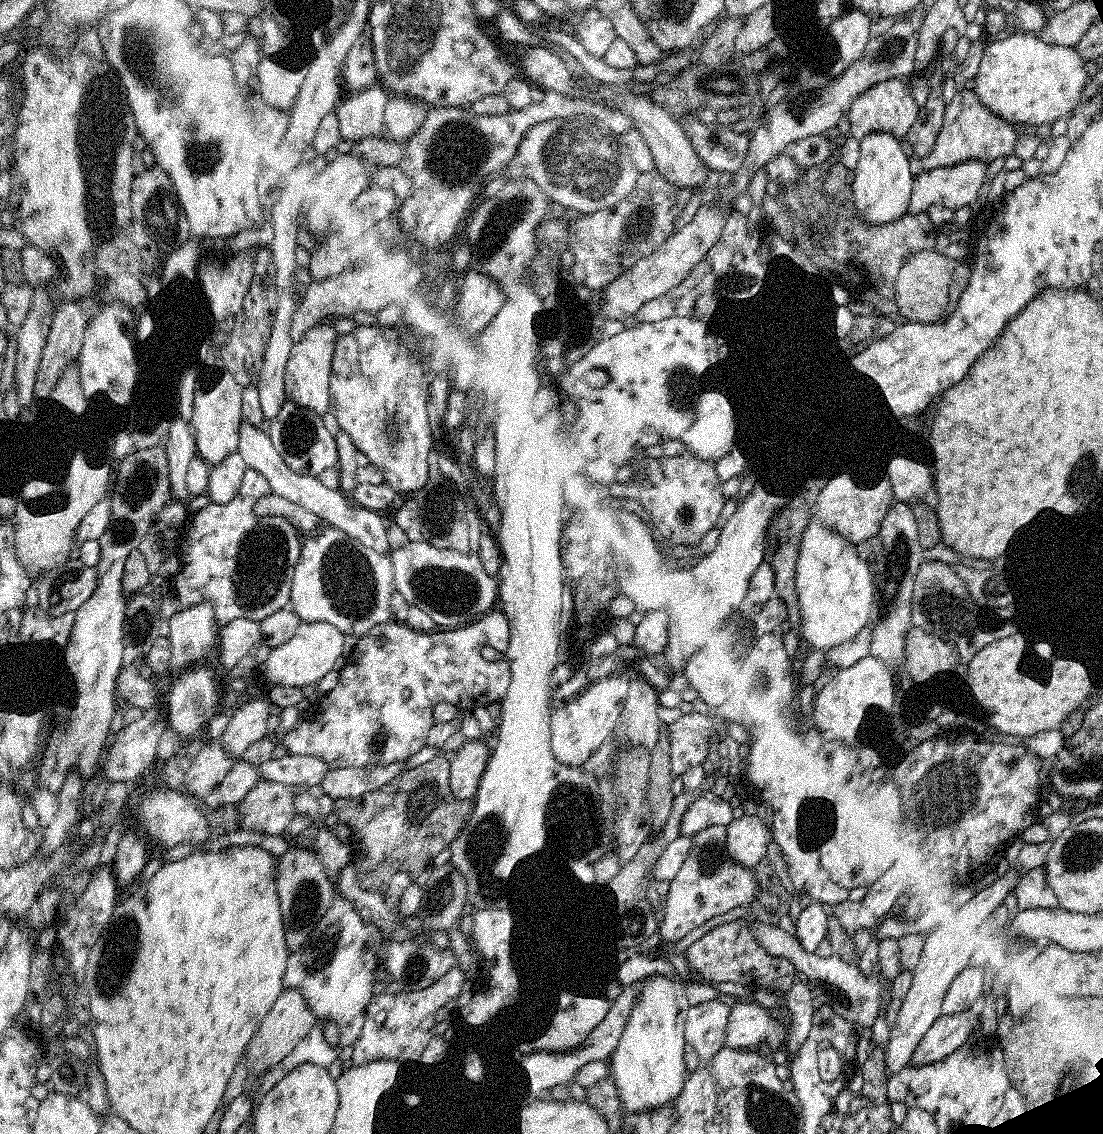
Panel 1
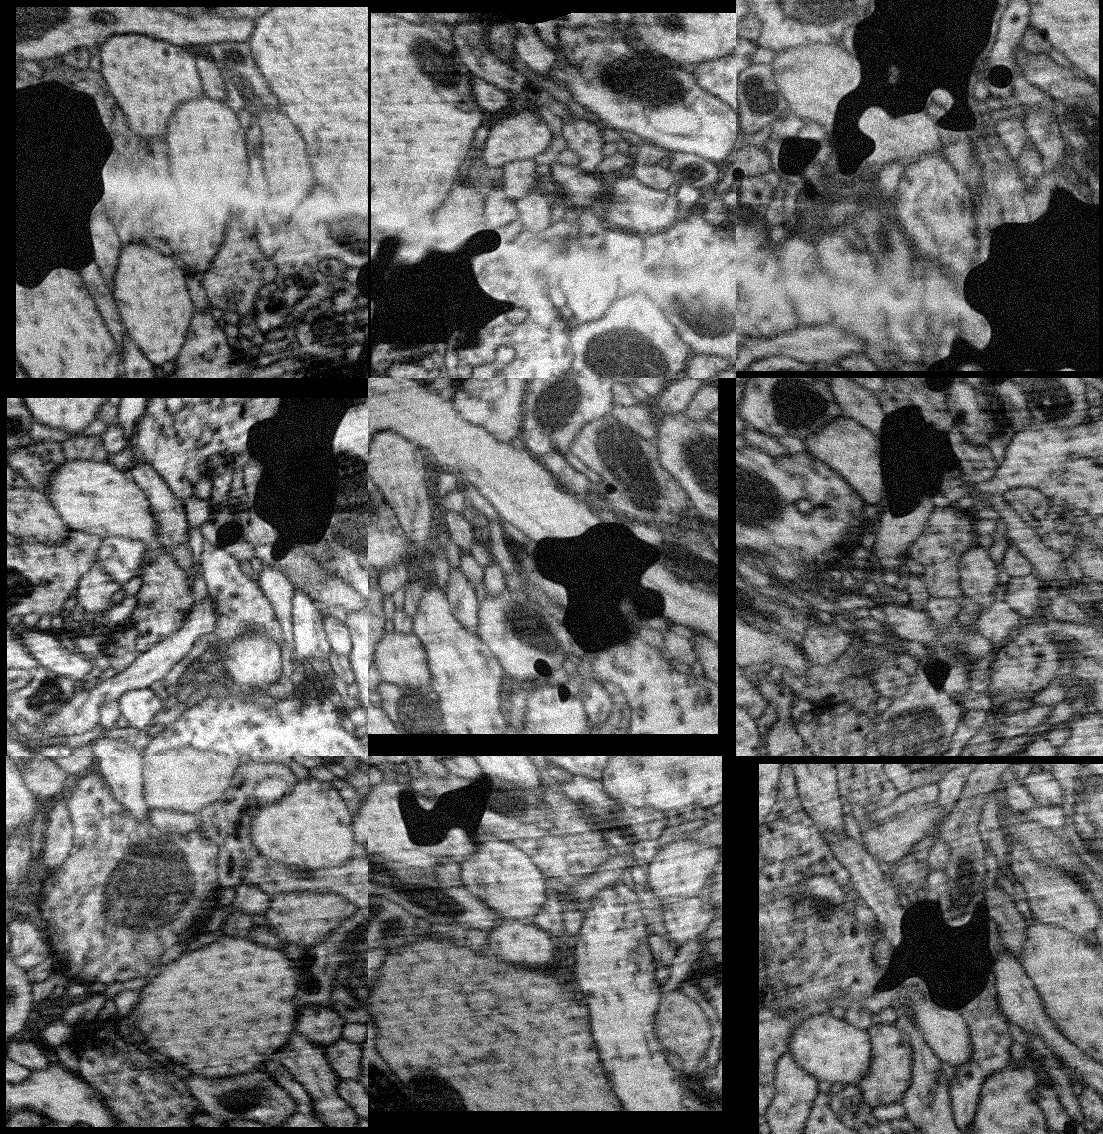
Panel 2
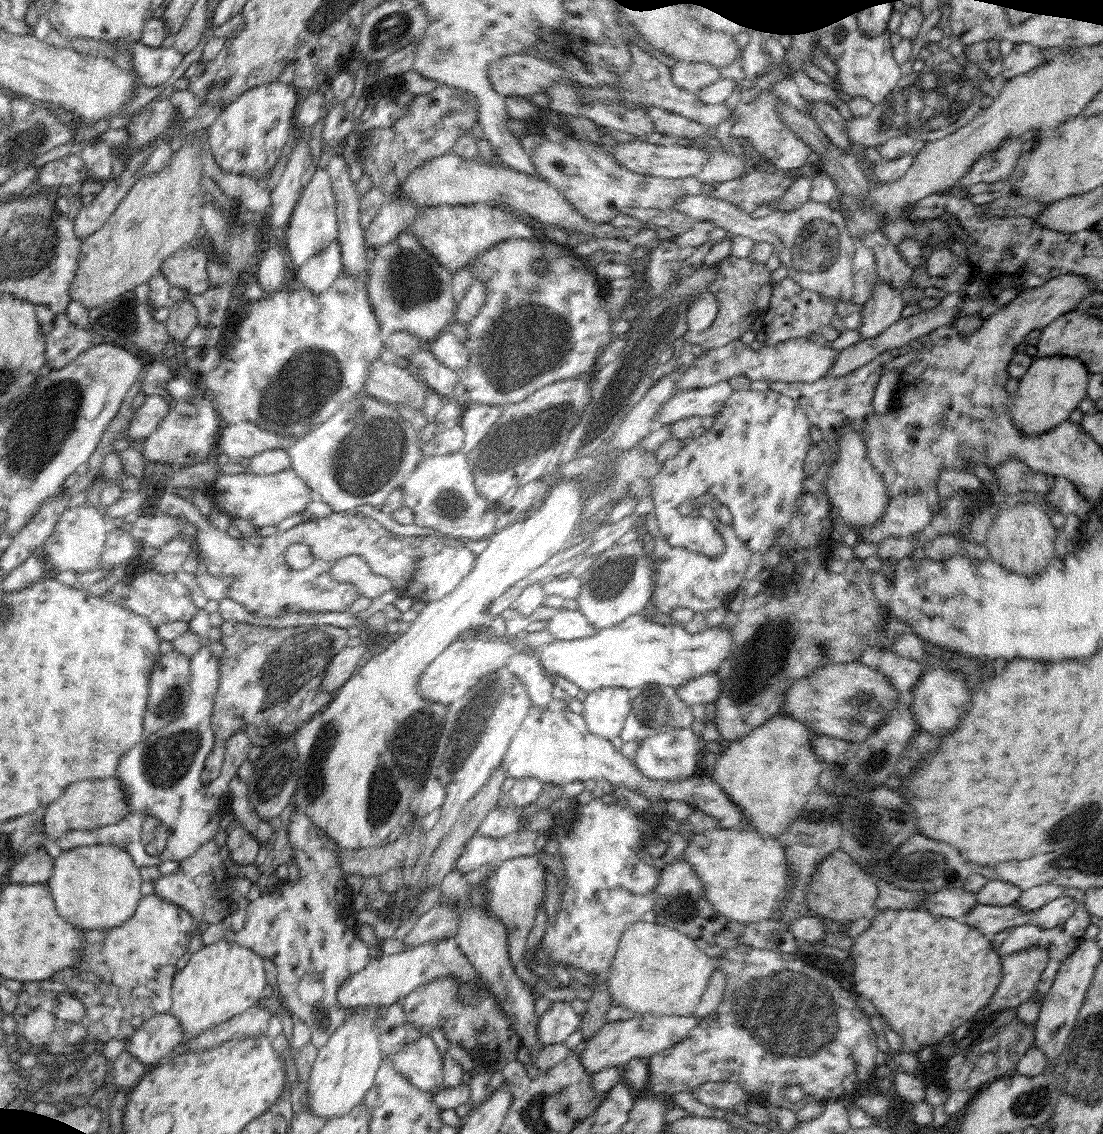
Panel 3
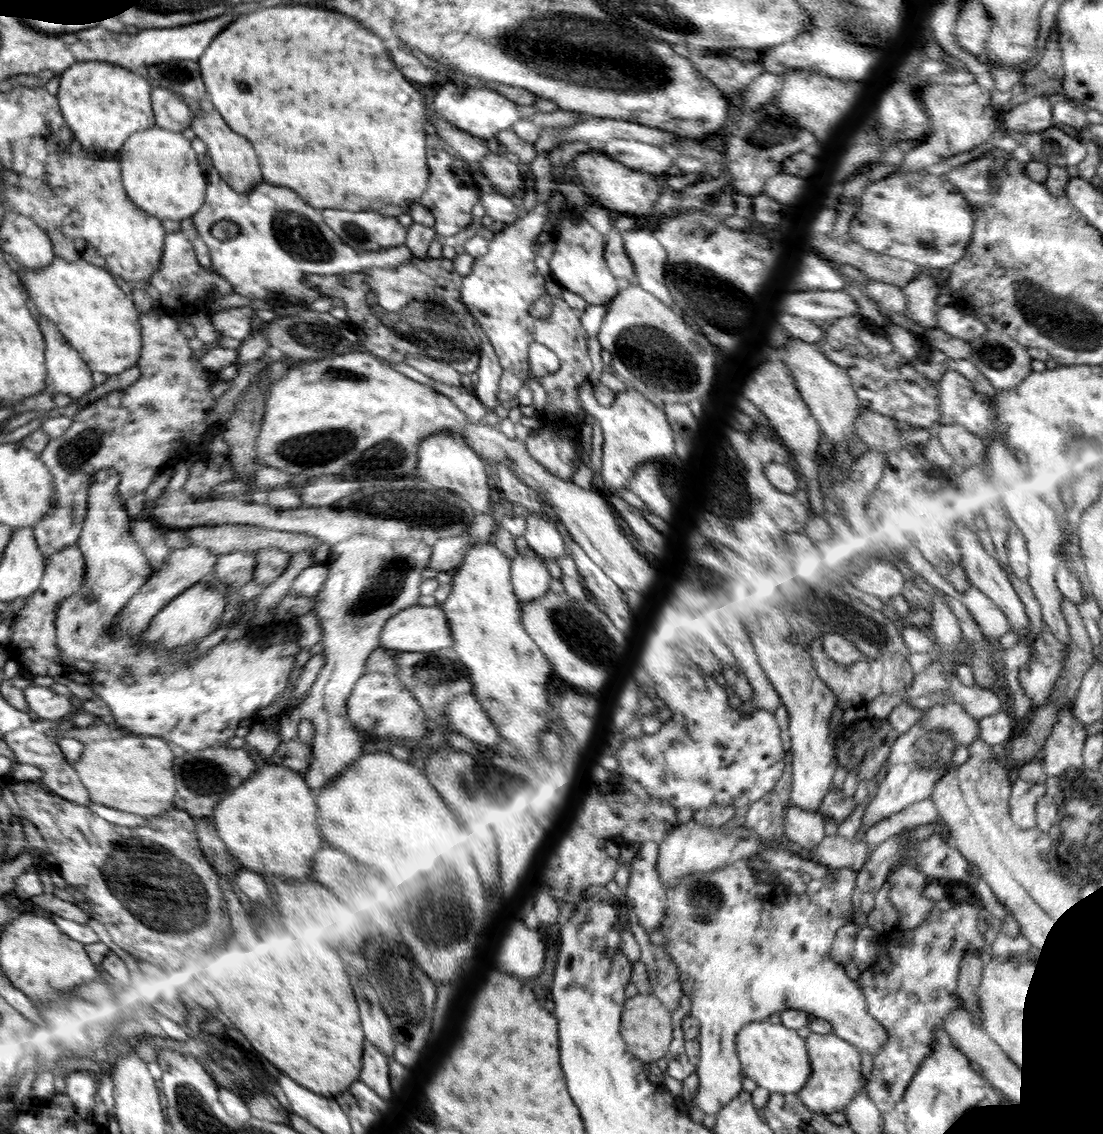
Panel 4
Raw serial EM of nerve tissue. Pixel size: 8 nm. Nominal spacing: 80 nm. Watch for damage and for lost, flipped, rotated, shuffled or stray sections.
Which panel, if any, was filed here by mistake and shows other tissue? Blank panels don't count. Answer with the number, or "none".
none

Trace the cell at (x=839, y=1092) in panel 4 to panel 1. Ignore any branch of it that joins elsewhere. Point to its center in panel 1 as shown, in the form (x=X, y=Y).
(x=889, y=104)

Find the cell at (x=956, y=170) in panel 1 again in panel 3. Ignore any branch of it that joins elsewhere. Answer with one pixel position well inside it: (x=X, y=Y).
(x=957, y=404)

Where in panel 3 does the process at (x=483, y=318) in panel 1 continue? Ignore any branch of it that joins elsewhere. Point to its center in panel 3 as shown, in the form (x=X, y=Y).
(x=702, y=312)

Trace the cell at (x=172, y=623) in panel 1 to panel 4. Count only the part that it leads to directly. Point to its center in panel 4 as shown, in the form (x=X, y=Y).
(x=627, y=192)

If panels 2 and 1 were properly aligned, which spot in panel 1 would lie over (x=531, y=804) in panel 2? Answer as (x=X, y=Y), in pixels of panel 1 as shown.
(x=767, y=510)

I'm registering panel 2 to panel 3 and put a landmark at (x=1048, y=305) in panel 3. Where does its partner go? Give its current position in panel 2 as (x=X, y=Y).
(x=924, y=1020)

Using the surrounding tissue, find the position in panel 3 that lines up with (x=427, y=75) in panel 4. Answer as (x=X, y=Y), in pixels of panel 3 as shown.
(x=28, y=570)

